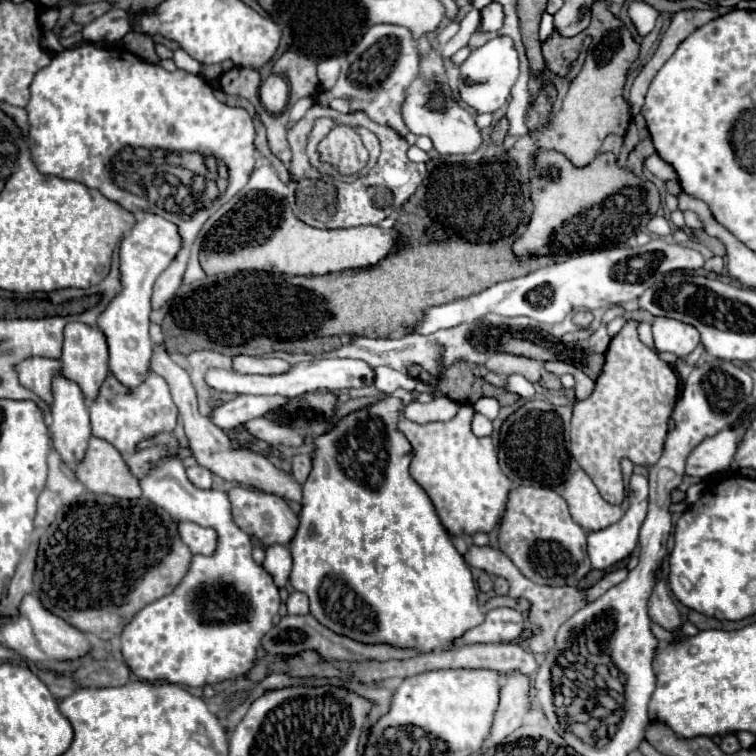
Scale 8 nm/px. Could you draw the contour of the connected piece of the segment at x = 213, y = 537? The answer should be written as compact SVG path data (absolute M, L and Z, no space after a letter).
M179 523L181 539L193 553L213 555L217 549L217 531L211 527L201 527L197 523Z

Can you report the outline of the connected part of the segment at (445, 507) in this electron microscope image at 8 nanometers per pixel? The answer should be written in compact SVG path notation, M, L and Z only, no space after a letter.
M461 405L459 413L451 421L425 423L425 425L413 423L413 421L401 417L401 431L409 437L409 441L415 447L415 459L411 461L409 473L429 495L429 499L437 511L437 517L443 523L443 527L447 529L447 533L457 535L457 537L473 537L475 533L491 533L505 515L509 491L513 485L511 479L501 471L501 467L497 463L497 451L495 451L491 437L475 437L471 433L469 423L471 423L473 413L475 411L471 405Z

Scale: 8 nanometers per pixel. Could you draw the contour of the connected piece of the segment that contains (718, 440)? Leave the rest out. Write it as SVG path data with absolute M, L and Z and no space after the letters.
M725 429L717 437L705 439L691 453L687 461L687 475L705 479L711 473L721 473L731 467L731 461L737 453L743 435L739 429Z

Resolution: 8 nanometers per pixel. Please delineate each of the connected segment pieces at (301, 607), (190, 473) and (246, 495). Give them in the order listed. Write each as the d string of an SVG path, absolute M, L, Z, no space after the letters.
M293 591L287 599L287 609L289 609L289 615L307 615L309 613L309 601L307 601L305 593Z
M193 465L187 469L187 477L189 481L199 487L199 489L211 489L213 483L213 473L209 473L209 469L201 467L201 465Z
M233 487L229 491L229 501L233 505L233 523L249 537L257 537L257 541L263 547L269 547L273 543L279 543L279 545L291 543L297 529L297 515L285 503L283 497L277 497L273 493L265 493L253 487Z

